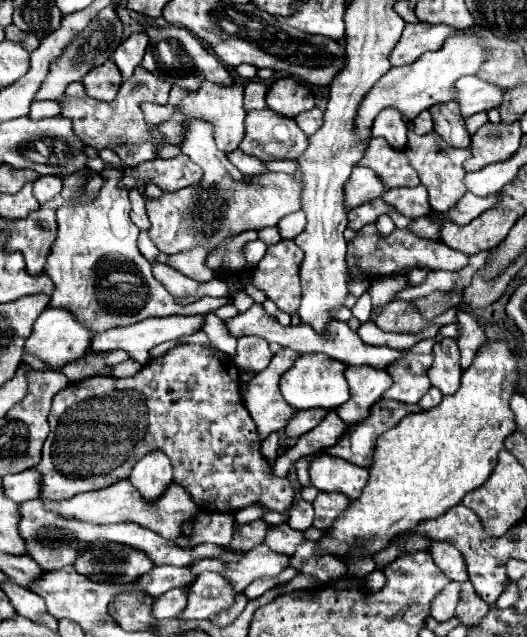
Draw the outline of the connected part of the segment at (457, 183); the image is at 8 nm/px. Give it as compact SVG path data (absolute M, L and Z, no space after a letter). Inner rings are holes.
M408 129L408 159L412 163L412 167L416 169L420 183L424 183L424 187L428 189L428 199L430 199L430 207L436 213L446 213L450 211L460 197L468 191L464 185L464 161L470 157L470 149L460 149L460 147L452 147L448 145L438 133L426 133L426 135L418 135L412 129Z

